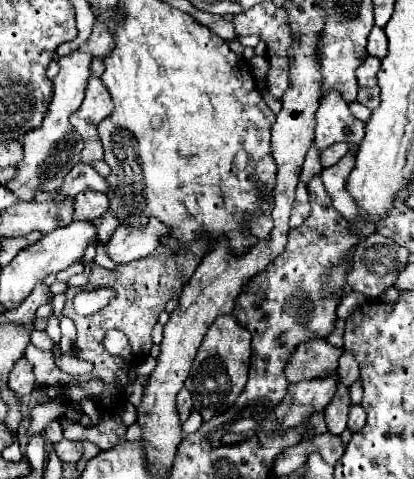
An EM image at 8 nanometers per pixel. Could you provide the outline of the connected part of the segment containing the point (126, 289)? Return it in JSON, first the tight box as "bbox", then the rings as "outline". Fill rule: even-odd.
{"bbox":[62,234,210,410],"outline":[[[200,234],[186,248],[182,246],[176,252],[168,252],[166,248],[158,248],[154,254],[150,254],[146,258],[132,260],[130,264],[118,264],[116,270],[100,270],[100,266],[94,264],[92,266],[92,278],[90,278],[92,284],[86,284],[84,288],[68,288],[66,304],[62,308],[62,316],[72,318],[76,328],[78,328],[78,340],[74,344],[74,354],[80,360],[90,360],[94,364],[92,374],[100,374],[100,380],[104,382],[102,394],[96,394],[96,396],[90,396],[88,392],[84,392],[82,384],[64,384],[62,392],[64,392],[64,398],[70,404],[78,404],[78,402],[82,402],[82,398],[90,398],[96,406],[100,406],[104,410],[114,410],[114,408],[120,408],[126,402],[124,388],[120,384],[116,384],[116,372],[126,368],[126,364],[130,364],[130,360],[126,360],[122,356],[112,356],[104,348],[104,334],[108,330],[120,330],[128,336],[132,356],[138,356],[138,360],[148,356],[148,350],[152,348],[152,328],[158,322],[158,314],[164,310],[168,300],[178,298],[182,294],[184,284],[190,280],[190,276],[194,274],[196,266],[200,264],[200,260],[204,258],[204,254],[208,250],[210,250],[210,238],[206,234]],[[104,286],[110,286],[116,292],[116,298],[112,298],[106,308],[98,310],[92,316],[76,314],[76,310],[72,306],[74,296],[82,290],[98,290],[98,288],[104,288]]]}

